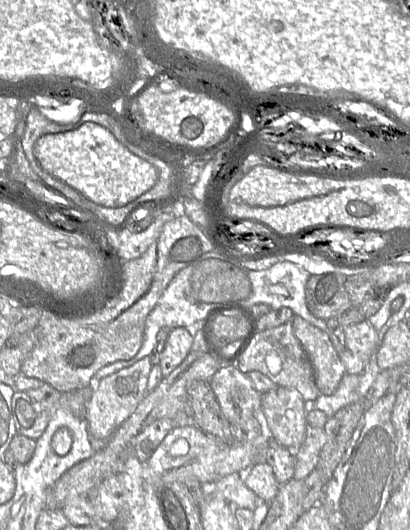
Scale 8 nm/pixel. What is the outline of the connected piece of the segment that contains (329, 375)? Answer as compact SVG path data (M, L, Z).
M298 315L291 322L293 333L311 363L321 395L332 395L345 374L339 354L324 331Z

